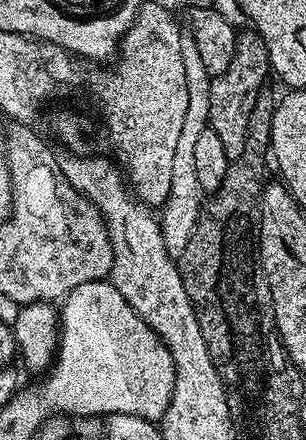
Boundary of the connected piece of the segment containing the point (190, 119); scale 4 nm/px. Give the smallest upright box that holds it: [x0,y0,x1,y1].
[159,28,213,258]

